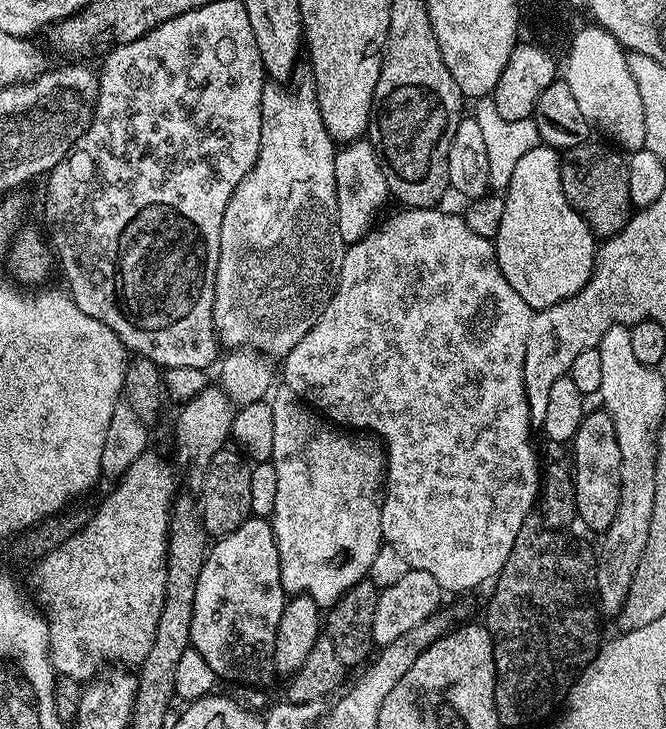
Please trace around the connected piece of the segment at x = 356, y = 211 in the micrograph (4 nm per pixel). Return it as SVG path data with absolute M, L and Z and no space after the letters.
M367 138L354 140L337 151L334 158L334 186L338 234L342 234L345 245L356 244L373 231L372 222L379 214L380 207L390 200L386 174L382 174L378 154Z

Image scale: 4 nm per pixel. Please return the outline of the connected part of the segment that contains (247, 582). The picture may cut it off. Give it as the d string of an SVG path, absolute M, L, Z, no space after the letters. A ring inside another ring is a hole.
M250 518L246 522L242 522L242 526L238 526L238 530L219 537L209 547L208 556L204 559L202 566L202 574L198 574L198 591L194 594L194 618L190 618L191 647L196 648L198 654L202 654L202 658L206 658L210 670L214 670L214 674L221 681L233 680L236 684L268 684L272 679L277 679L278 676L274 666L274 634L278 634L278 618L282 618L285 603L286 593L280 578L280 559L271 523L264 518Z

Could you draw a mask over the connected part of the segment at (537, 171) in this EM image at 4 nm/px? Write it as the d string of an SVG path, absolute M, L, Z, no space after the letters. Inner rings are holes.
M541 146L529 150L514 165L514 174L510 174L510 182L503 193L502 226L498 226L494 237L496 261L502 270L502 278L510 282L514 294L518 294L518 298L522 298L522 302L526 302L526 306L533 310L549 308L578 294L578 290L586 286L596 261L597 237L580 214L569 206L562 190L561 159L557 149Z

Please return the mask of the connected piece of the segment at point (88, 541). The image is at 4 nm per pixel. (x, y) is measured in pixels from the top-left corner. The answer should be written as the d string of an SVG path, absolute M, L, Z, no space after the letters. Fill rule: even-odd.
M155 451L143 452L119 477L116 489L100 504L100 509L93 511L84 529L78 530L73 537L62 542L57 549L50 551L40 562L35 565L32 580L36 583L36 596L39 607L42 609L48 622L48 654L52 657L52 667L61 677L69 676L72 680L87 682L97 675L105 666L138 666L150 654L150 646L154 646L154 630L158 630L158 618L162 614L162 602L166 594L166 558L168 557L168 521L172 514L174 497L178 489L172 481L172 472L164 465L160 456L155 456Z

